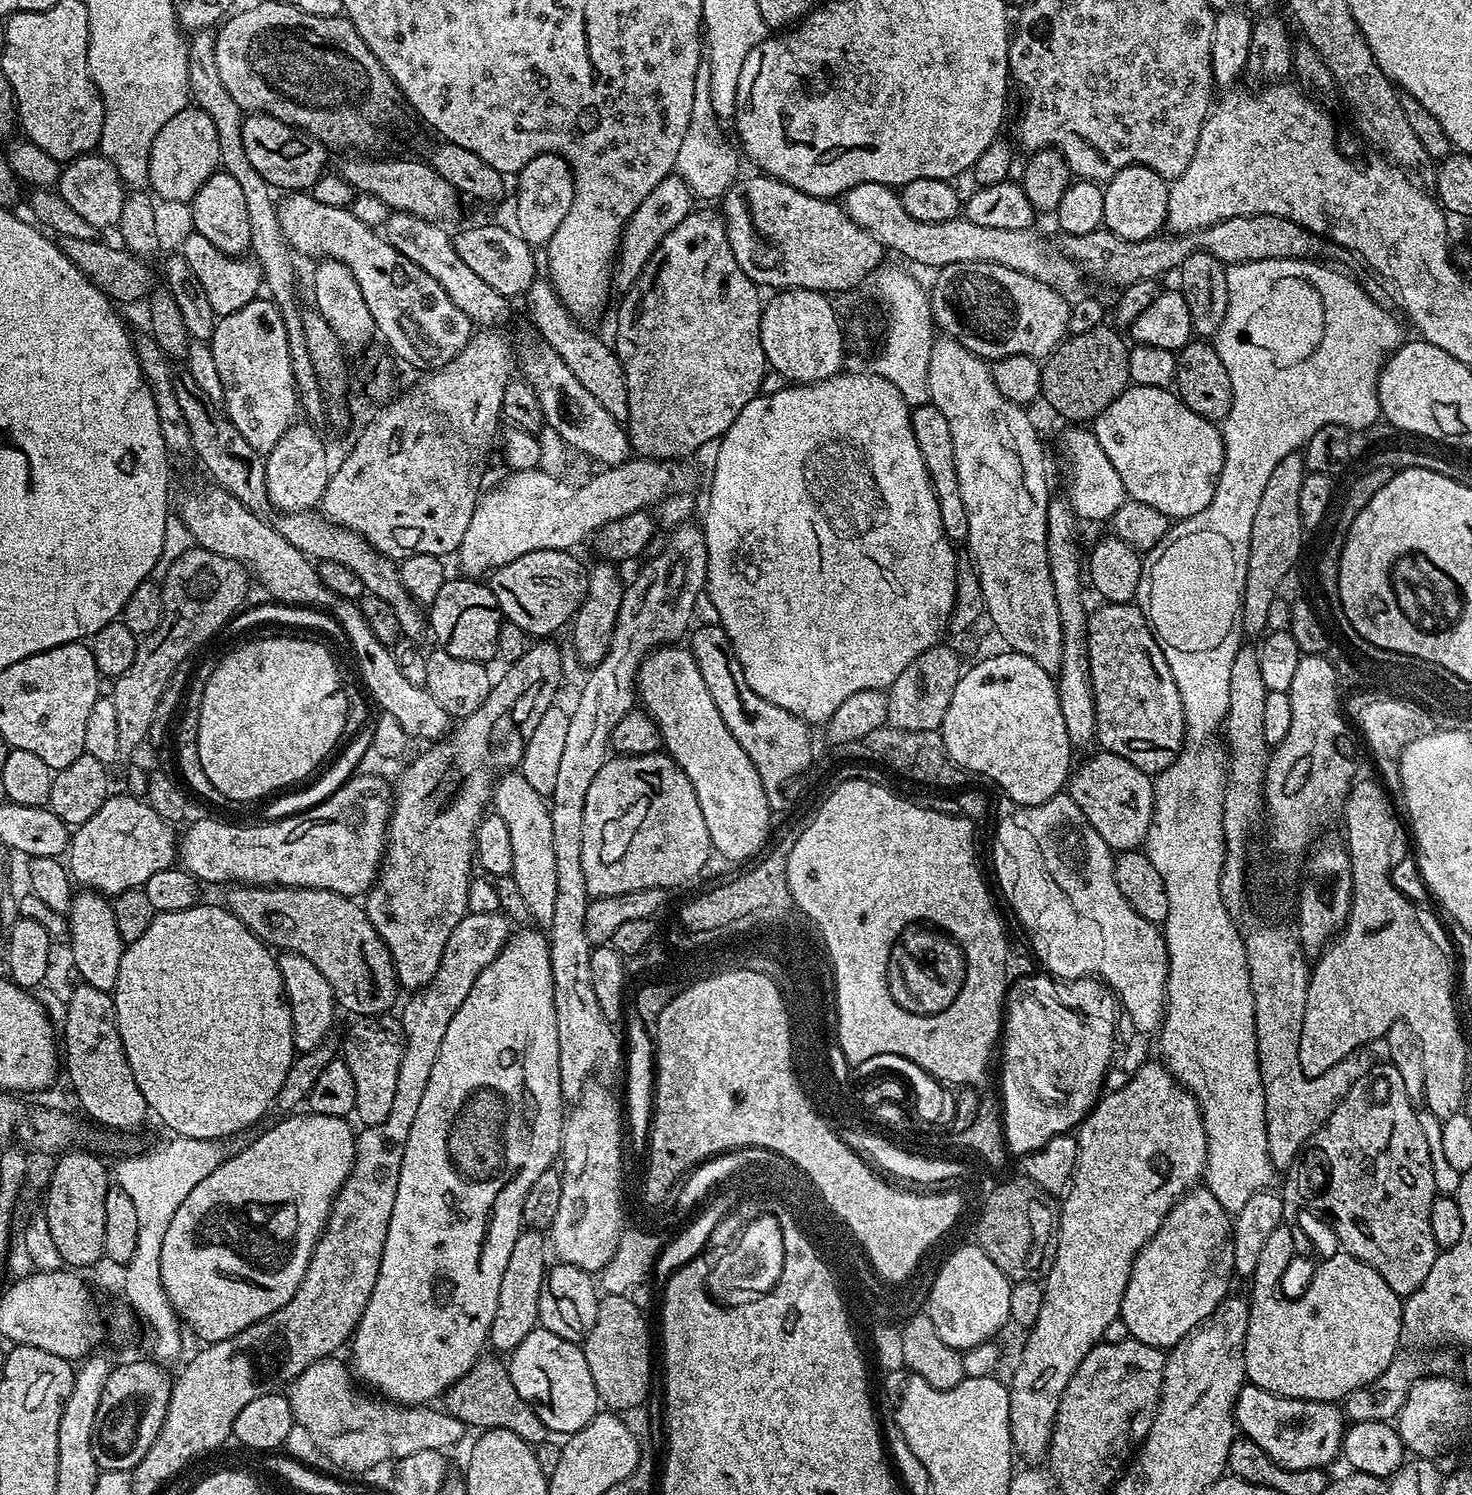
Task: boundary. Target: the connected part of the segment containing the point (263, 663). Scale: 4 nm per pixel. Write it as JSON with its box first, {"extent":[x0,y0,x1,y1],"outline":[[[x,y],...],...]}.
{"extent":[198,636,348,802],"outline":[[[272,636],[269,640],[256,640],[253,644],[244,644],[241,648],[234,649],[216,669],[213,667],[208,673],[198,718],[198,758],[202,762],[202,770],[206,770],[206,778],[214,782],[214,790],[222,790],[226,798],[230,798],[233,802],[260,799],[263,801],[281,790],[291,789],[307,781],[333,755],[334,749],[341,743],[340,735],[344,732],[344,723],[347,720],[348,700],[340,689],[340,676],[336,673],[336,664],[322,645],[315,644],[312,640],[295,640],[292,636]]]}

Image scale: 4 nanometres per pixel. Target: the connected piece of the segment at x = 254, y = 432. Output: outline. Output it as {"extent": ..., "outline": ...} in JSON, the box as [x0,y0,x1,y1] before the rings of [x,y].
{"extent":[210,299,298,454],"outline":[[[254,299],[242,310],[217,319],[210,345],[224,391],[223,411],[256,452],[267,454],[298,416],[296,383],[282,314],[271,299]]]}

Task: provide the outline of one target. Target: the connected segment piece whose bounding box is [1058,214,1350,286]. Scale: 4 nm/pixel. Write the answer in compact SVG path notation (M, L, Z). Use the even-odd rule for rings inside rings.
M1274 214L1226 218L1214 226L1186 236L1157 234L1148 240L1127 240L1118 238L1118 234L1101 226L1090 234L1061 235L1059 239L1059 251L1073 260L1081 273L1088 275L1089 272L1092 276L1101 276L1102 279L1118 286L1144 279L1159 281L1171 268L1172 271L1179 269L1180 264L1186 262L1191 252L1208 252L1225 266L1263 260L1312 260L1319 252L1328 256L1333 251L1332 256L1336 260L1349 259L1350 256L1346 249L1333 247L1328 242L1322 243L1321 237L1314 235L1310 230Z

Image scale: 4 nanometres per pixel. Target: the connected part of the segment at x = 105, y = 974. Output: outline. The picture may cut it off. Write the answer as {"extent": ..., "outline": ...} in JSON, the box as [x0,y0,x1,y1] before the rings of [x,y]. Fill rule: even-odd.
{"extent":[66,890,125,992],"outline":[[[80,890],[72,897],[72,907],[66,913],[68,940],[72,943],[72,964],[80,971],[79,979],[103,992],[112,992],[118,982],[118,966],[125,950],[124,939],[114,926],[114,910],[100,893]]]}

